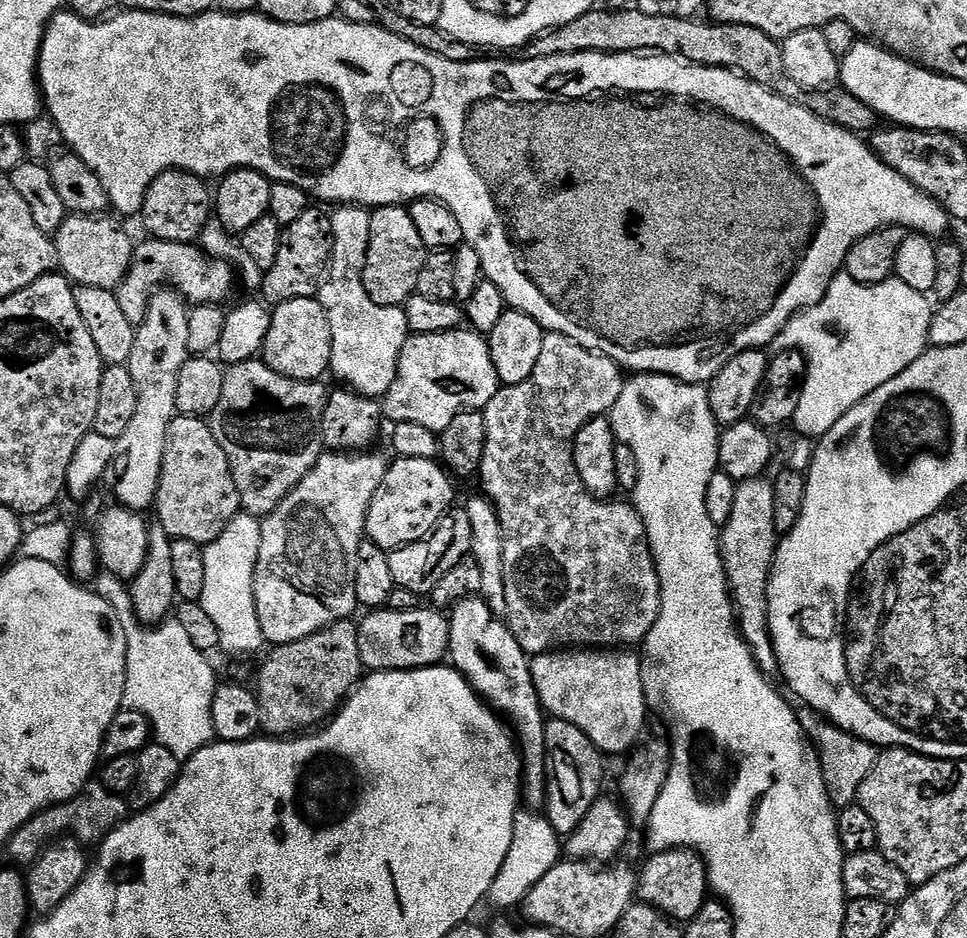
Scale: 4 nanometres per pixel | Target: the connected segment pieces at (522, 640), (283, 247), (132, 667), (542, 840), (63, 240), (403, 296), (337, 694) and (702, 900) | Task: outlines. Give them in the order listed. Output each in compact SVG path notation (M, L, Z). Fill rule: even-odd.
M548 334L544 336L538 362L525 380L518 380L501 387L494 398L482 410L482 427L486 434L486 450L482 458L482 466L478 473L478 481L484 489L483 495L493 504L501 520L504 531L504 562L506 590L506 623L509 630L518 638L518 646L527 652L529 657L541 656L544 652L564 650L569 646L636 646L648 635L649 630L660 613L660 579L656 573L656 563L648 545L646 526L636 513L631 503L616 504L612 500L594 498L582 486L582 478L578 478L578 470L574 466L574 442L578 430L595 416L608 416L614 402L618 402L618 394L622 394L626 376L620 365L615 364L609 356L600 352L591 352L568 336Z
M310 206L306 214L290 222L281 231L278 258L274 258L274 266L264 273L262 285L263 299L269 305L290 302L290 298L313 298L319 293L332 258L332 218L320 208L323 207Z
M101 571L94 580L94 591L118 614L118 622L126 630L126 686L124 708L142 714L148 719L155 743L166 746L183 762L198 750L213 743L216 736L211 718L211 702L215 696L218 679L205 653L190 642L190 637L174 618L163 624L145 626L134 614L130 602L129 585L114 574Z
M536 810L517 811L514 818L514 838L510 838L510 851L506 853L506 862L502 862L502 870L498 870L498 878L490 886L486 897L487 903L496 904L500 896L500 904L504 908L519 909L523 905L526 894L542 882L545 874L550 874L550 870L555 864L562 860L562 837L554 830L554 826L548 821L547 815Z
M72 214L65 217L62 226L54 234L57 265L71 283L115 291L124 280L136 244L120 226L121 221L110 217Z
M391 204L375 209L370 218L370 246L362 269L366 294L378 302L378 306L398 308L407 305L416 296L418 273L425 255L424 243L407 207Z
M351 619L335 620L330 626L298 642L278 644L271 649L272 653L265 658L264 665L260 668L260 677L256 680L256 686L254 685L258 710L261 714L260 727L269 737L291 738L313 726L323 725L336 715L340 705L361 683L366 669L358 654L358 627L352 623Z
M669 848L666 852L652 852L649 857L644 869L641 867L636 877L636 900L658 910L673 922L689 922L695 918L704 904L710 900L708 867L704 865L703 858L692 848Z

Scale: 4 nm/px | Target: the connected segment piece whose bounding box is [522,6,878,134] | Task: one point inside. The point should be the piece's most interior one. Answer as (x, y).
(745, 49)

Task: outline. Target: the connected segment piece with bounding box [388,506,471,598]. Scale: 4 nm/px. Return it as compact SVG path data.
M460 506L453 507L437 522L429 536L424 536L418 542L396 548L388 553L390 574L394 574L397 588L405 588L416 592L420 597L427 597L438 586L438 582L458 562L462 562L471 550L470 519L465 509Z

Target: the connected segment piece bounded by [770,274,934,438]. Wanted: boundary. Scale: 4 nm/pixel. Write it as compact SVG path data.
M838 274L832 279L830 286L826 290L826 294L817 304L805 308L803 312L799 312L794 318L790 318L790 322L786 322L783 330L772 339L770 348L773 353L801 352L804 356L804 361L808 364L808 376L804 380L802 398L798 402L794 428L797 428L802 435L813 436L813 438L826 435L834 426L834 422L838 422L838 418L842 418L854 406L858 406L858 402L862 402L870 394L874 394L874 390L878 390L878 386L886 386L886 382L890 382L890 378L898 378L898 374L902 374L902 370L906 370L906 366L914 363L929 347L928 335L930 334L934 308L933 305L928 305L928 299L929 297L925 293L911 289L910 286L897 278L883 280L877 284L859 284L858 282L854 282L854 278L850 278L847 274Z

